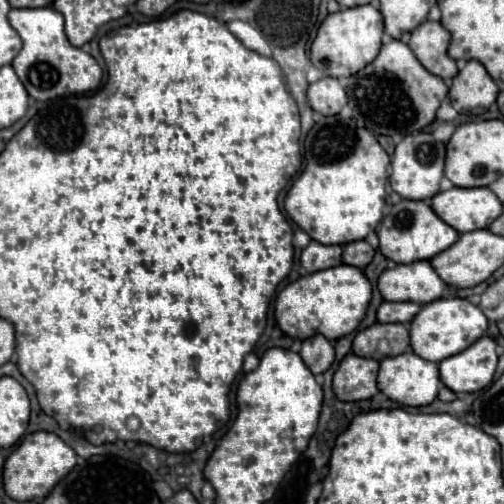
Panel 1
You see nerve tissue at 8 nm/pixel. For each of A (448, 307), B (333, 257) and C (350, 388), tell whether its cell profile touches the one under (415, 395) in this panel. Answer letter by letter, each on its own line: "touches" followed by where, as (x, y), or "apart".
A: touches (423, 357)
B: apart
C: touches (377, 376)

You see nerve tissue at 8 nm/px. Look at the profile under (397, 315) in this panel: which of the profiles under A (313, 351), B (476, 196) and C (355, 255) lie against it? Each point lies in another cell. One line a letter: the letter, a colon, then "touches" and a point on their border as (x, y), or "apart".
A: apart
B: apart
C: apart

